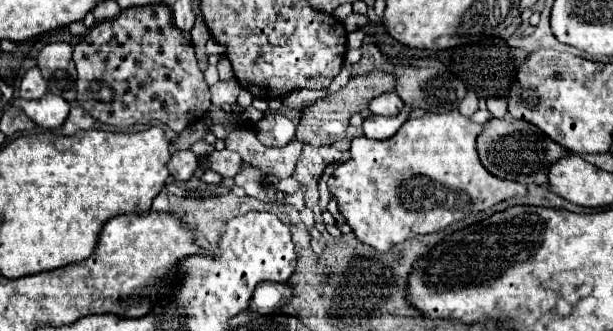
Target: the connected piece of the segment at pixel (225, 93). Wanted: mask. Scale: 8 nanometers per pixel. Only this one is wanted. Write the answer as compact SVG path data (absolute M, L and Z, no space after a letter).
M229 79L229 81L217 81L215 85L211 85L211 101L215 105L233 105L237 101L237 95L241 91L241 85L237 79Z

